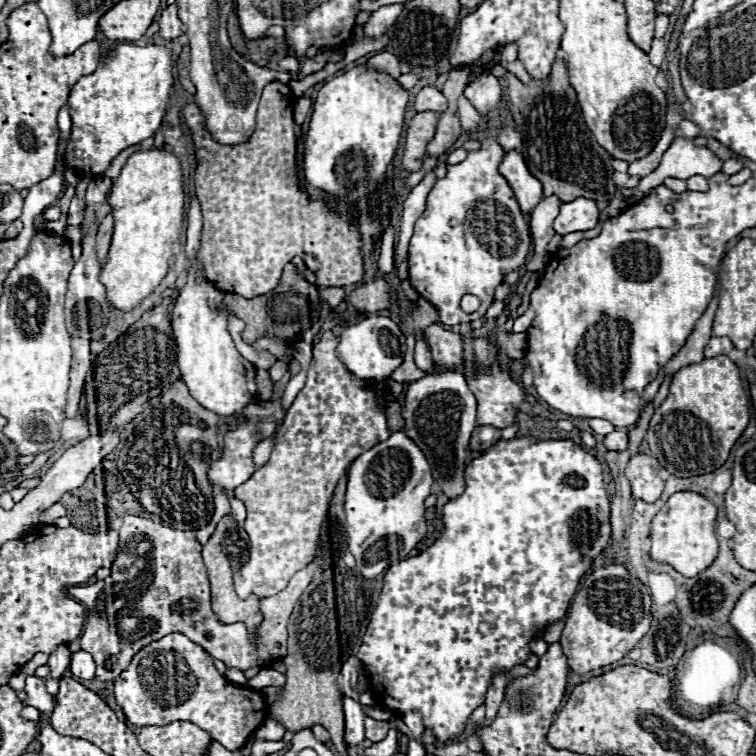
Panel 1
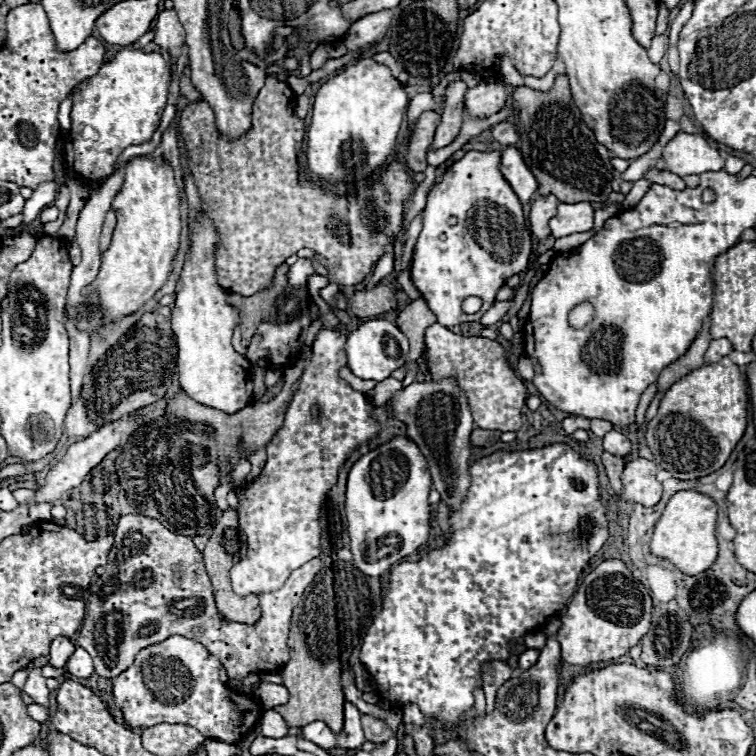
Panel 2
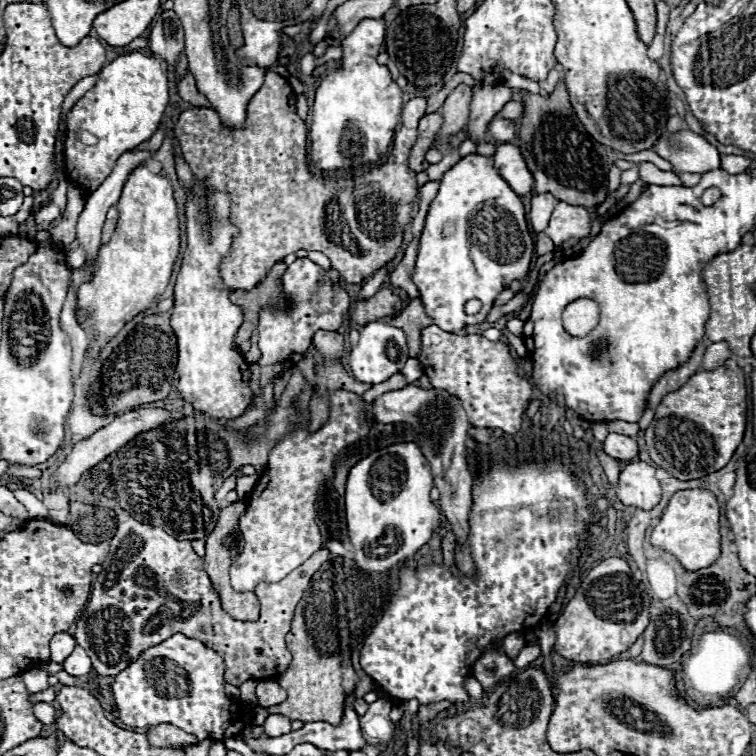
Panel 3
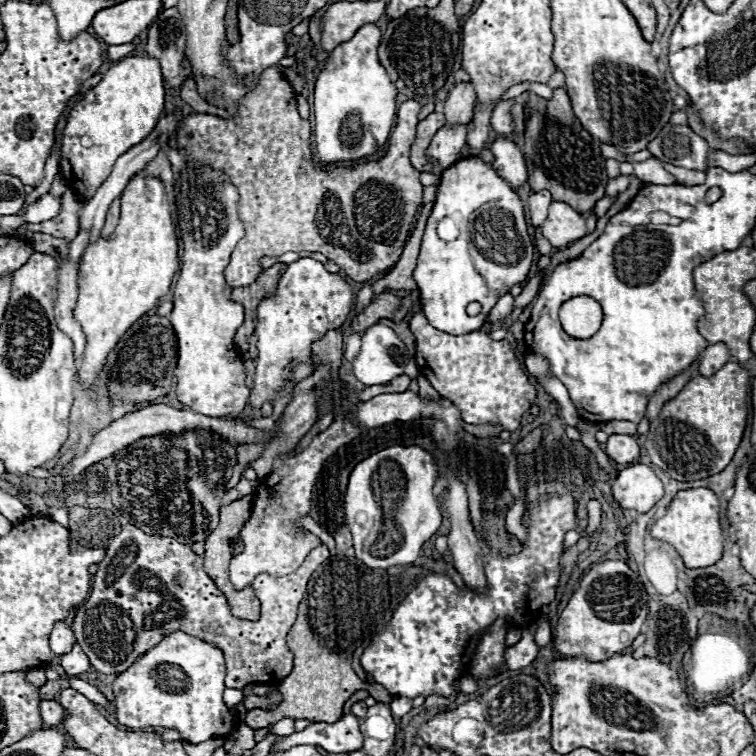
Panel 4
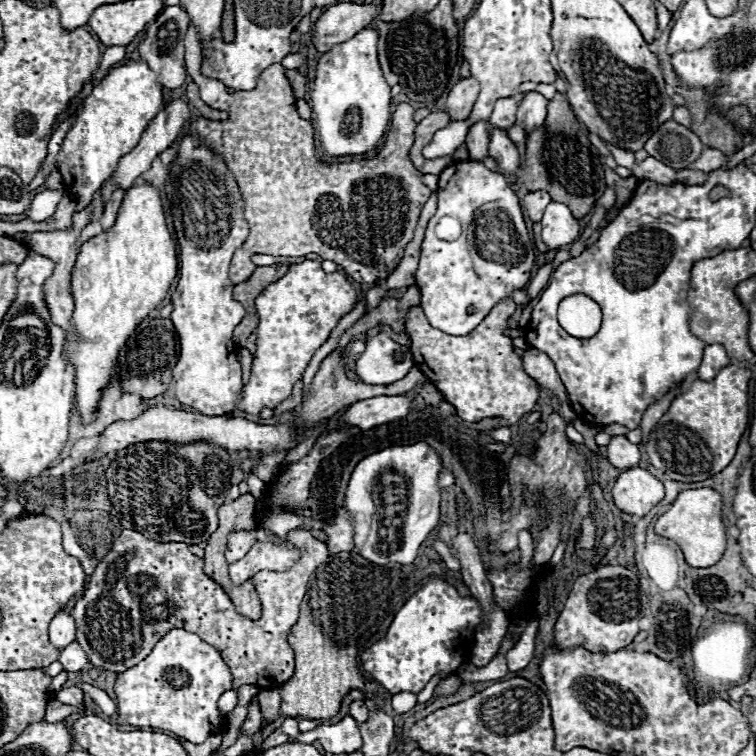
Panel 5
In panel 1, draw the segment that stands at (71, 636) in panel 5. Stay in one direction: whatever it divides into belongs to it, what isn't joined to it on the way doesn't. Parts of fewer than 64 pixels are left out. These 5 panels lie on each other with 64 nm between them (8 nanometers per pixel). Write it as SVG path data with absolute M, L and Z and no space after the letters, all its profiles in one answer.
M58 646L56 652L50 654L50 660L48 660L48 666L50 666L48 680L58 680L58 678L64 674L64 670L66 670L68 664L70 664L70 656L72 656L72 654L70 654L68 646Z

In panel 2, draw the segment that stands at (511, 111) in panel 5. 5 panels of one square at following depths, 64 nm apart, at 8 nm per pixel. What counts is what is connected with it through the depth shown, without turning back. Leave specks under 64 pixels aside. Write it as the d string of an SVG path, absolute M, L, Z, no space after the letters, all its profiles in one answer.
M500 122L496 126L492 126L492 136L496 142L500 142L504 148L506 146L516 146L518 144L518 132L514 128L514 124L510 122Z

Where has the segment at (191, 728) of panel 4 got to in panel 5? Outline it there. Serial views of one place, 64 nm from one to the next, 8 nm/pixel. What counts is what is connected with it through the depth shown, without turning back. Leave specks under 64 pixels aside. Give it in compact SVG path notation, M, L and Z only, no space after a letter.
M174 628L154 646L154 650L140 664L118 674L118 680L114 684L118 722L138 726L138 728L148 726L148 728L168 730L182 740L188 740L192 744L202 744L208 736L212 736L214 732L222 732L228 724L228 718L218 710L218 698L226 690L232 689L229 685L231 681L230 669L216 648L200 640L196 634L190 634L182 628Z

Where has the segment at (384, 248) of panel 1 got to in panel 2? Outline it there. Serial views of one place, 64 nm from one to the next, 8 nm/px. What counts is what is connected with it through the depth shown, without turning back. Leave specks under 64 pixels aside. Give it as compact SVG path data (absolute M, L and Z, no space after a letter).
M391 244L386 246L386 252L384 256L378 260L376 268L374 268L374 276L370 280L370 284L366 288L374 288L382 278L386 278L390 272L394 270L394 249Z

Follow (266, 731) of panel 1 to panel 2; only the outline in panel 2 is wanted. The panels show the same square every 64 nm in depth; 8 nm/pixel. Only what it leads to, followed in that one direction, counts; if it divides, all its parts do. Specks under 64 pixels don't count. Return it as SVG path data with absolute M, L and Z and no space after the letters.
M266 710L260 720L260 734L266 738L282 738L288 732L286 722L274 710Z

